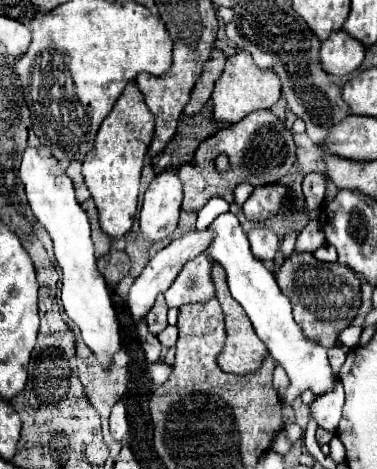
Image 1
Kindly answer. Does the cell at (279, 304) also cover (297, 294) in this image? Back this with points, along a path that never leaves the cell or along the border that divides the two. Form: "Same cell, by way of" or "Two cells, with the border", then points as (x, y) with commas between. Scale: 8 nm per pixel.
Two cells, with the border (276, 277), (280, 290), (292, 303), (294, 320), (302, 327), (307, 337), (325, 346), (328, 350)

